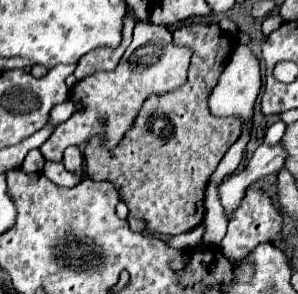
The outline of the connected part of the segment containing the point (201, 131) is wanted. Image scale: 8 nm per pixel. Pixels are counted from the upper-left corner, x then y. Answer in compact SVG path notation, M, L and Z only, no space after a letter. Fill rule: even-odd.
M191 23L173 31L173 43L189 45L189 49L193 49L185 85L161 95L147 97L147 101L141 105L135 117L133 127L129 129L129 133L125 133L125 137L119 141L117 147L105 149L103 137L93 137L83 149L87 177L93 181L115 183L121 193L121 201L129 207L129 215L145 219L147 229L151 233L163 233L163 235L179 235L203 223L205 189L209 183L209 177L217 169L227 149L241 137L241 131L243 131L243 119L215 117L211 115L209 103L207 103L209 93L215 89L217 79L237 45L235 37L225 33L217 23Z

